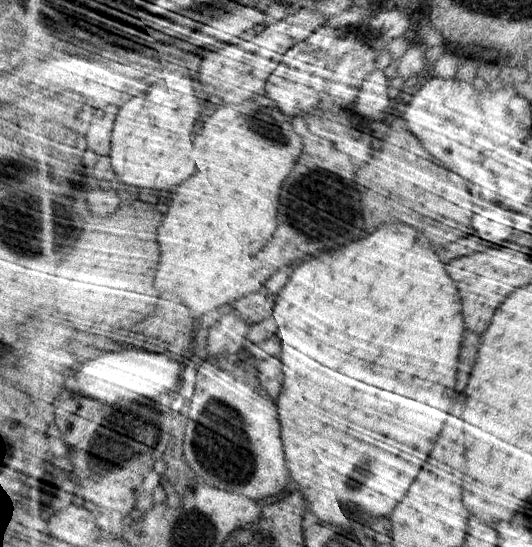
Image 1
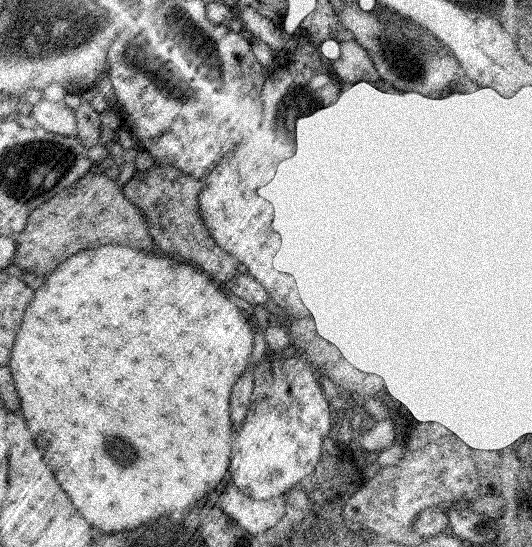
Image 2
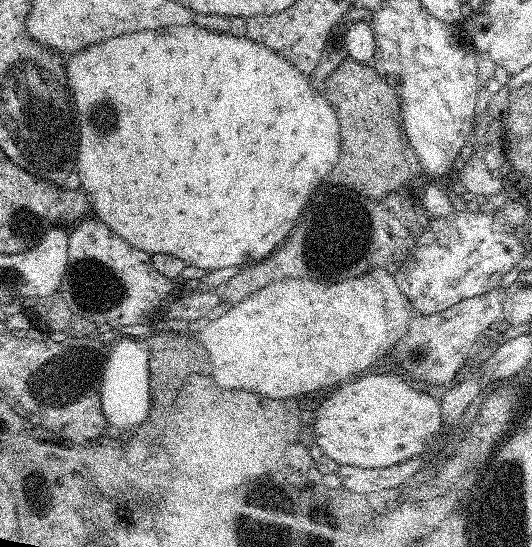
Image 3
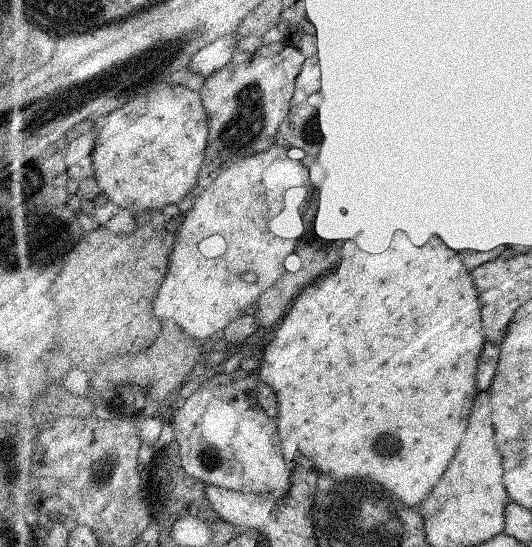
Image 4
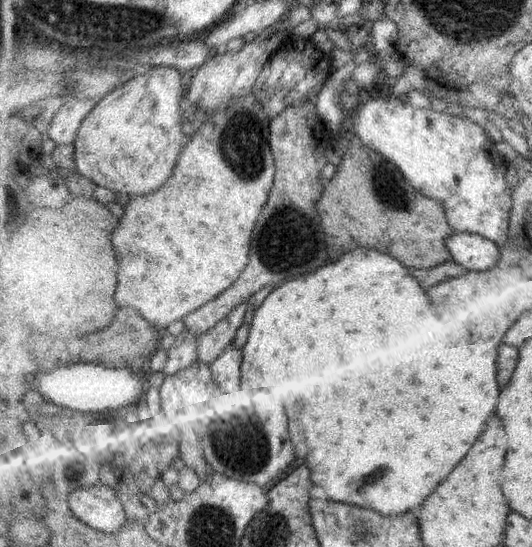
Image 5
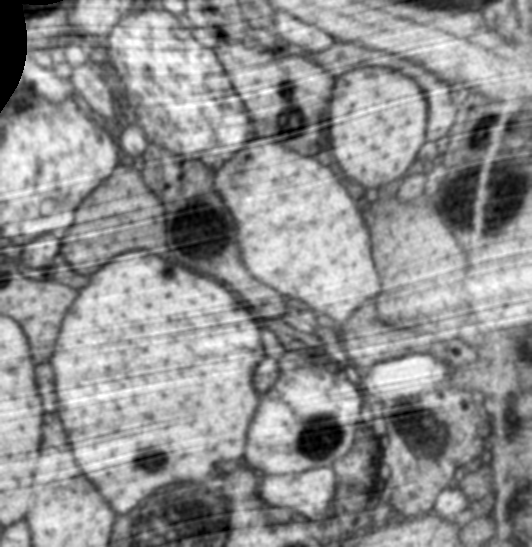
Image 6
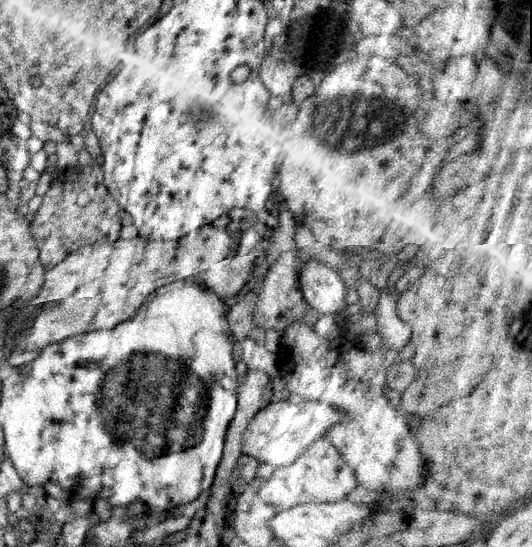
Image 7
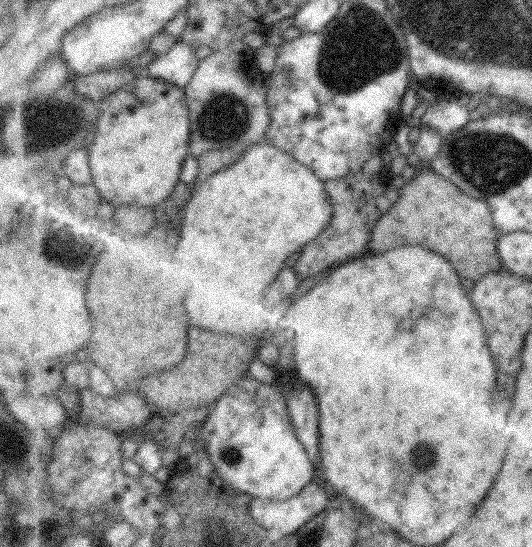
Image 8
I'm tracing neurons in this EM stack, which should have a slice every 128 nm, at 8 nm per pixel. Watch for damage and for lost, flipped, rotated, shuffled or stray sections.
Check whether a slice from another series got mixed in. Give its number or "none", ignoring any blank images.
7

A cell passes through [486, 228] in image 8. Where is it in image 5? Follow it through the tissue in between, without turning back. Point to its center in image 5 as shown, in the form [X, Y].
[370, 204]

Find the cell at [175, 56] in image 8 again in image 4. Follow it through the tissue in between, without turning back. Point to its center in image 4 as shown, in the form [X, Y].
[215, 58]

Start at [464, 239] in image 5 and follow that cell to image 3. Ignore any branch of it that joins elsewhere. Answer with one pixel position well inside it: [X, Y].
[360, 40]

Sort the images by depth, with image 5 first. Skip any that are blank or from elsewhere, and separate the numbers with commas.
5, 1, 3, 6, 4, 2, 8

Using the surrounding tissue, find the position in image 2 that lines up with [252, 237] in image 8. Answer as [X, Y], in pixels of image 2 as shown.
[264, 237]

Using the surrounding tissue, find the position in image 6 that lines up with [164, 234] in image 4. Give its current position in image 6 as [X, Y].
[367, 219]

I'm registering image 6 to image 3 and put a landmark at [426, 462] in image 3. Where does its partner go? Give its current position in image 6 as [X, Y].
[413, 61]

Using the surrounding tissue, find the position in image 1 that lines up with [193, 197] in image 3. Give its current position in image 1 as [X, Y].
[339, 362]

